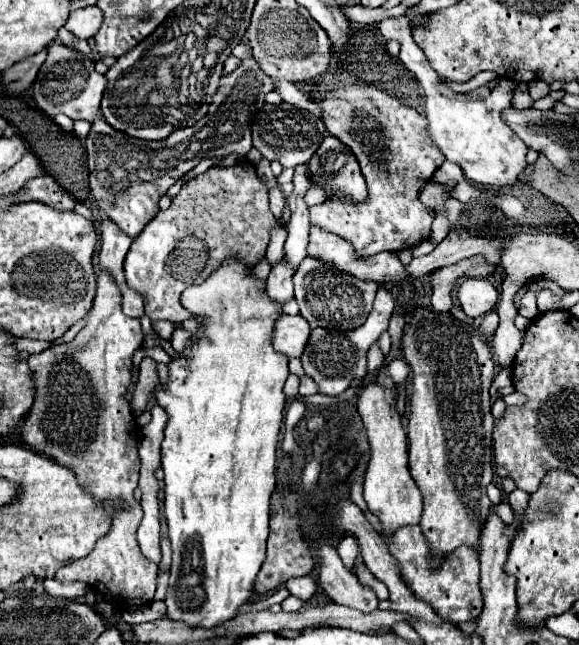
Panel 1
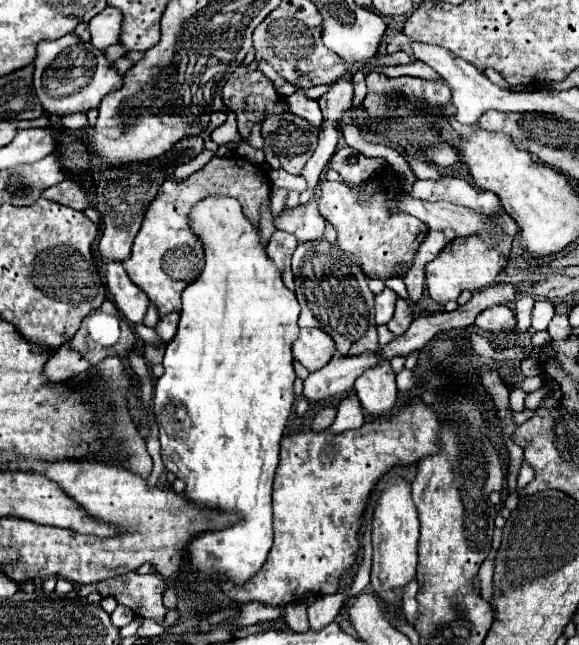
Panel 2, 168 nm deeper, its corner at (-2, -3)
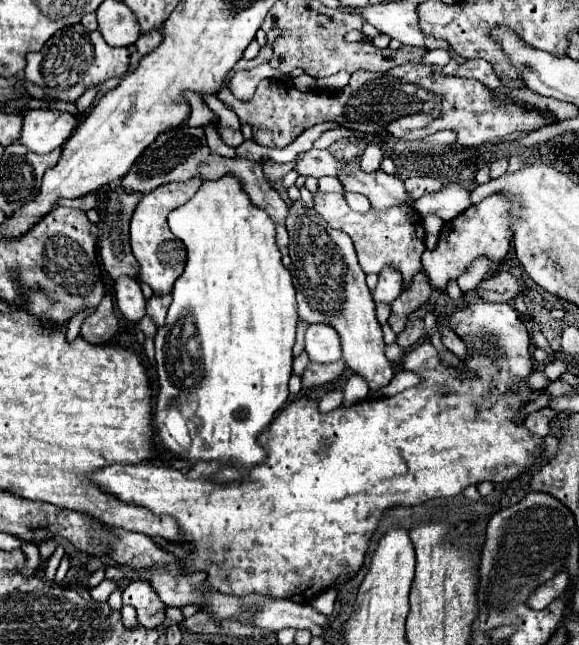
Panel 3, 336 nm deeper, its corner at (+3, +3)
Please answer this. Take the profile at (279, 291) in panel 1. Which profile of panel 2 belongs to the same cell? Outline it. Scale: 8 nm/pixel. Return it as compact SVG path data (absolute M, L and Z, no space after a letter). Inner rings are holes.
M276 230L270 236L270 242L266 246L266 252L276 262L278 270L284 272L286 268L290 268L290 258L292 258L296 246L298 246L298 242L296 242L296 238L292 238L292 234L284 234L284 232Z

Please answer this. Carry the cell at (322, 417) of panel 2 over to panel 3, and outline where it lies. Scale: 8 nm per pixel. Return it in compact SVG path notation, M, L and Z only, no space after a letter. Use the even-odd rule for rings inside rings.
M341 390L327 392L327 394L321 398L321 402L319 402L319 412L331 412L331 410L339 408L341 400L343 400L343 392L341 392Z

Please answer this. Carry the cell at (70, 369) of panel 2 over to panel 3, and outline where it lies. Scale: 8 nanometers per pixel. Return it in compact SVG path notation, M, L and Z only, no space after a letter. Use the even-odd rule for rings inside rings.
M89 308L89 310L85 310L85 312L81 312L79 316L73 316L71 320L69 320L69 324L67 324L67 340L69 342L73 342L77 336L79 336L79 328L81 328L81 320L83 320L83 316L89 316L93 310Z

